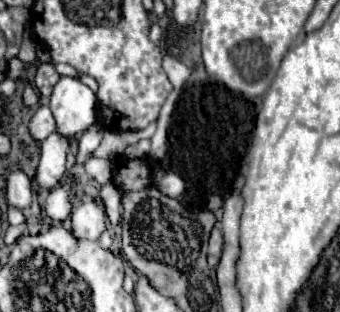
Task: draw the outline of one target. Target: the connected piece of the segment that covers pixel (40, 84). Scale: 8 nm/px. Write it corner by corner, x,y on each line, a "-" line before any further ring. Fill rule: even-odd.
40,64
34,82
36,82
36,88
40,90
40,96
48,98
52,88
54,88
54,84
58,82
58,72
54,70
52,64

